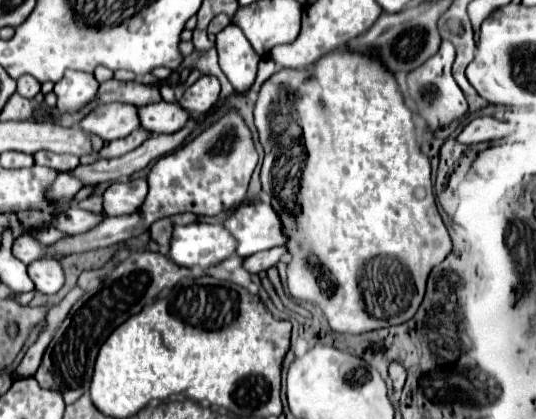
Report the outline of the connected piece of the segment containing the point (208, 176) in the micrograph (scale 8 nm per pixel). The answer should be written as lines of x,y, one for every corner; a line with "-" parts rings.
225,108
193,140
173,150
171,154
165,154
151,166
147,174
149,192
137,212
127,216
113,216
113,218
107,216
103,222
99,222
91,230
83,234
65,236
59,242
51,244
47,250
57,254
61,252
73,254
73,252
105,248
105,246
125,242
133,236
143,234
145,230
149,230
149,226
155,220
181,214
181,212
217,216
247,196
247,186
255,166
257,166
257,150
253,146
251,130
247,128
245,120
235,108
231,110

